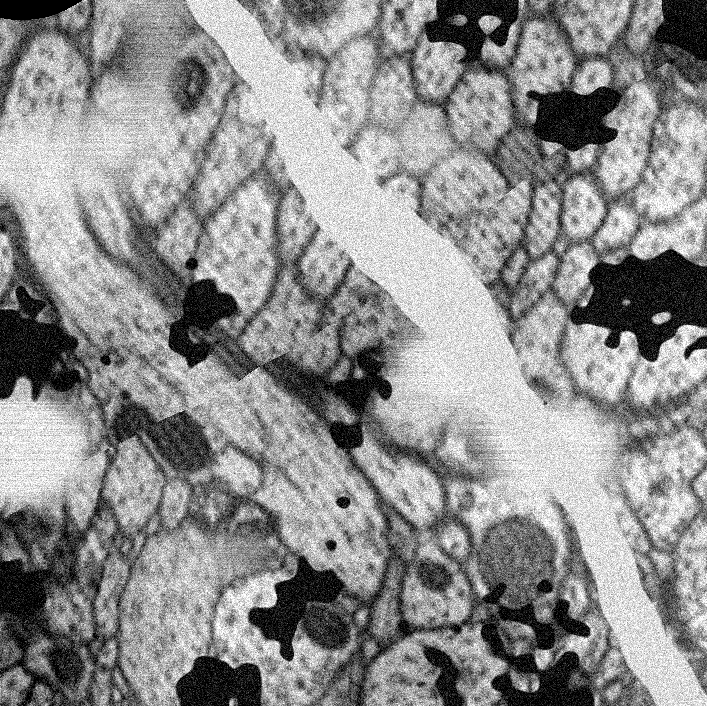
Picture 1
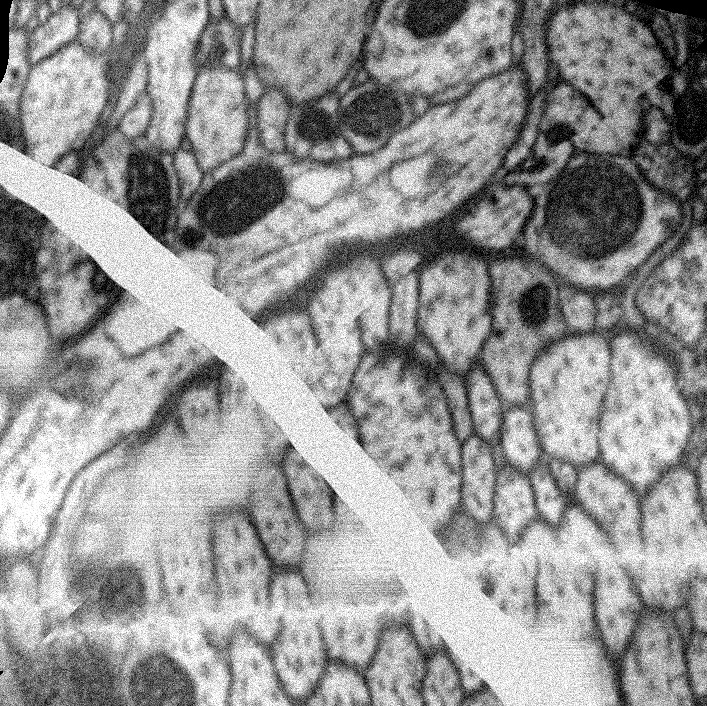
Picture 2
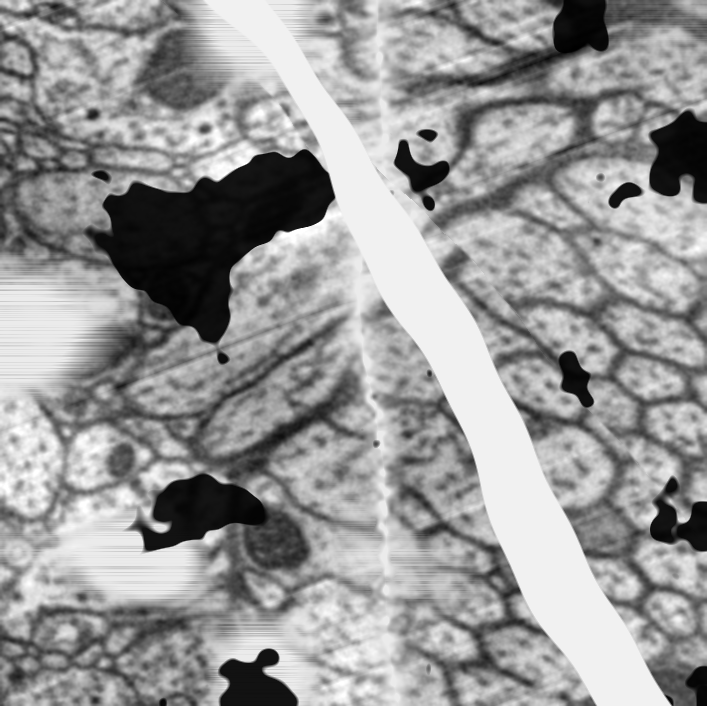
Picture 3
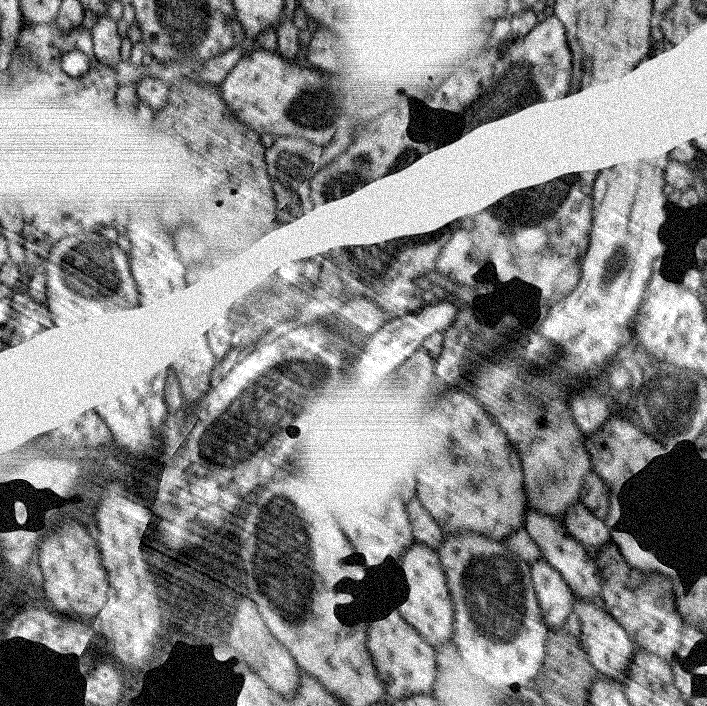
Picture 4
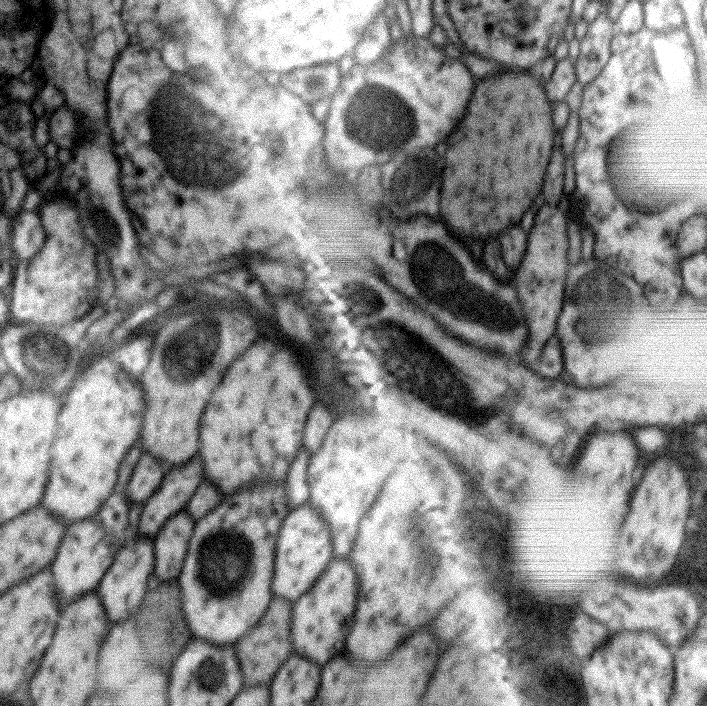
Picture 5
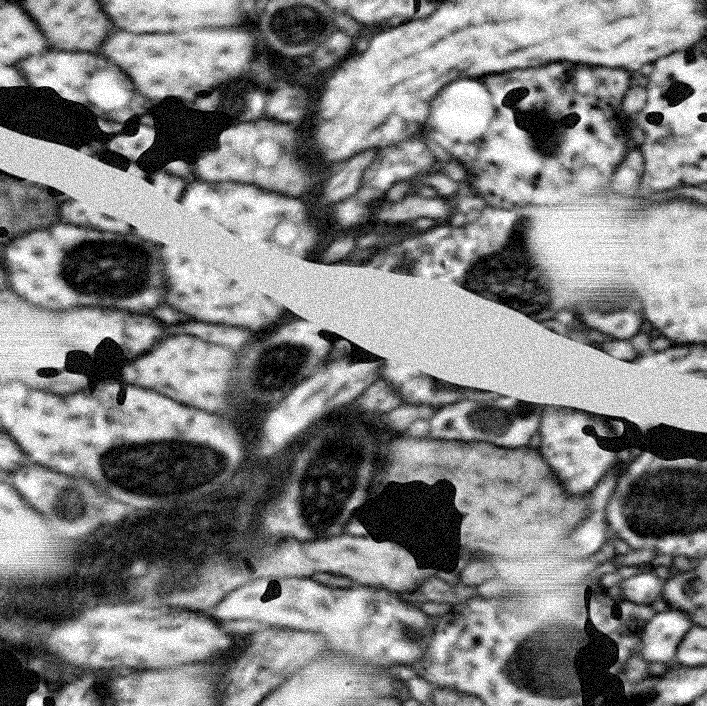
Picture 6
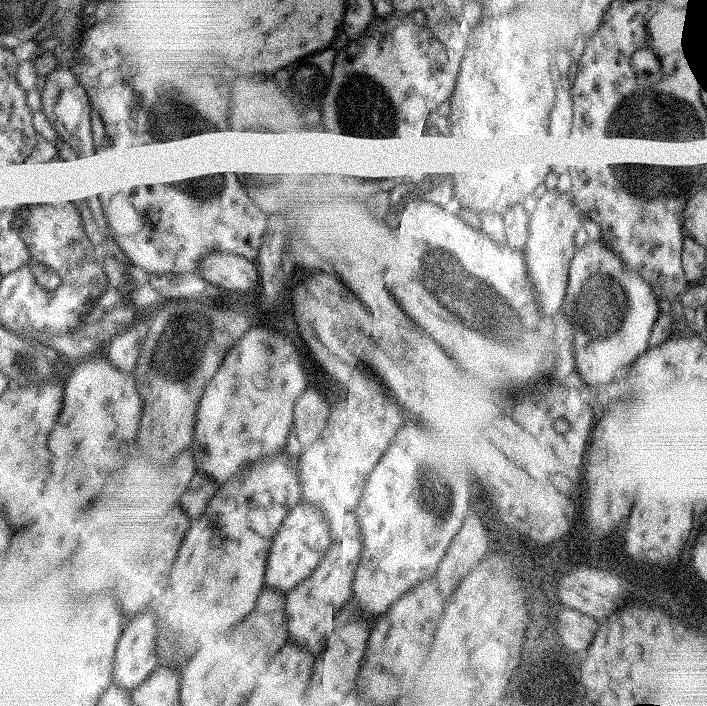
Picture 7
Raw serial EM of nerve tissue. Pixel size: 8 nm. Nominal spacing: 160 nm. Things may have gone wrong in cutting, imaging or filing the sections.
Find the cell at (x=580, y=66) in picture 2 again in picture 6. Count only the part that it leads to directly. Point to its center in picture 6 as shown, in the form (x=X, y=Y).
(x=695, y=280)

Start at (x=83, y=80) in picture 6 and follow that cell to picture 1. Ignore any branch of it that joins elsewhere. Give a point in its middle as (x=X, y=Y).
(x=620, y=223)

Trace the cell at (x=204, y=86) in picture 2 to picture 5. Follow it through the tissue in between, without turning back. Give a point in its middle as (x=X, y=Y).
(x=540, y=281)

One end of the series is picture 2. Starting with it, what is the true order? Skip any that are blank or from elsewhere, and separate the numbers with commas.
2, 1, 3, 7, 5, 4, 6

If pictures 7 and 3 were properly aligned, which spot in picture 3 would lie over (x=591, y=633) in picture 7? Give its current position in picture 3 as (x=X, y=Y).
(x=671, y=107)

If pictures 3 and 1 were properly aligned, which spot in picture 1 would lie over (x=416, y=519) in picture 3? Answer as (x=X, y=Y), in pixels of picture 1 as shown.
(x=531, y=242)

